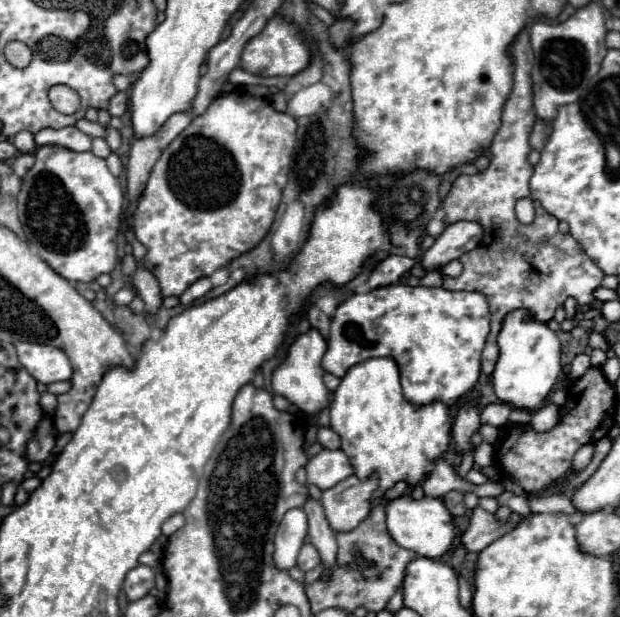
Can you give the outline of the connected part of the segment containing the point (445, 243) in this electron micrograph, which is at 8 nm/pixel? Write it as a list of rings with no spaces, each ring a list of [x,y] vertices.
[[[457,221],[437,237],[437,241],[421,255],[421,267],[425,271],[435,271],[447,265],[453,259],[459,259],[463,253],[481,245],[483,229],[473,221]]]

